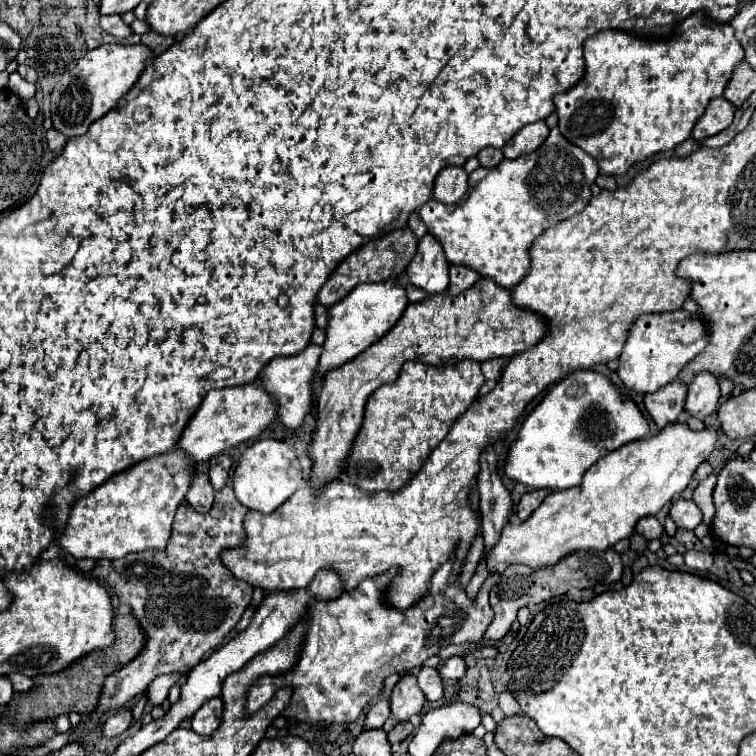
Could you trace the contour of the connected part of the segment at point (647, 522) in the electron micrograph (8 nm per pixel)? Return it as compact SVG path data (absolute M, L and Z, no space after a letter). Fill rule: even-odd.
M644 517L642 521L638 521L636 525L636 533L640 533L644 539L660 539L664 533L664 527L660 525L660 521L656 517Z

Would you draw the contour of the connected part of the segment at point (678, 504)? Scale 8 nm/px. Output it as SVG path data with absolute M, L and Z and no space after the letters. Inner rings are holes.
M678 499L670 507L670 515L678 527L684 529L696 529L702 523L702 513L694 501Z

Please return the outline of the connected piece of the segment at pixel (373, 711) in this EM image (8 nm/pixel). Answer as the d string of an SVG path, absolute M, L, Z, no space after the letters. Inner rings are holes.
M378 699L366 715L364 729L380 729L388 717L390 717L390 703L386 699Z

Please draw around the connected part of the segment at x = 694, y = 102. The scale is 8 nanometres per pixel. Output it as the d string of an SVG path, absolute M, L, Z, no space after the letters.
M696 13L676 27L674 39L654 41L614 29L596 33L586 39L584 59L584 77L570 91L554 97L558 129L570 143L596 159L602 175L626 175L634 163L674 149L692 135L692 127L706 111L706 105L724 93L734 65L744 59L744 49L730 25L714 25L714 21Z

